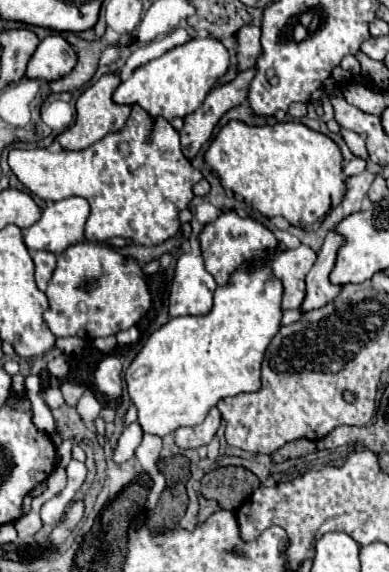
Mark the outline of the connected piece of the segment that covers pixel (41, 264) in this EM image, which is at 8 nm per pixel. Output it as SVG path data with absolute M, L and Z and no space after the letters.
M35 251L31 257L33 257L33 263L35 263L35 281L37 281L37 287L41 291L45 291L51 275L55 271L57 259L55 259L53 253L45 253L45 251Z

